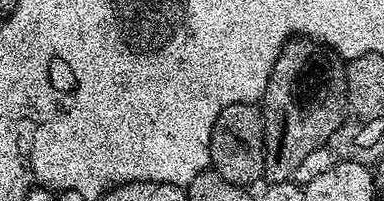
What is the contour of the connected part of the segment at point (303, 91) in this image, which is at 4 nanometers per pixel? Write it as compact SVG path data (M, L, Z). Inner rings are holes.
M295 38L284 44L271 71L261 101L265 126L263 176L271 184L285 184L297 165L312 150L324 147L347 119L347 70L330 48L310 39Z

